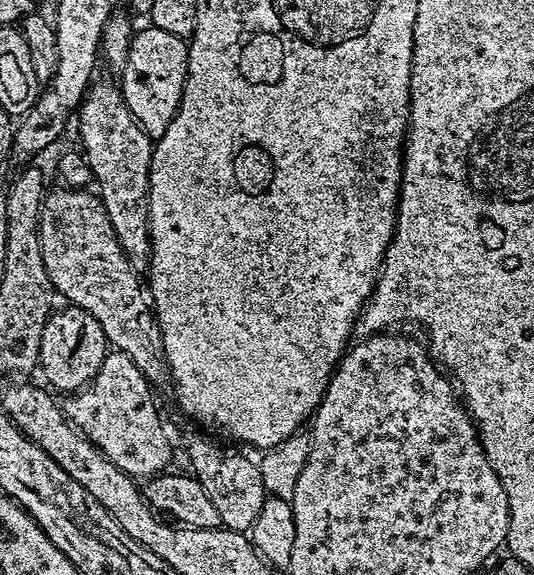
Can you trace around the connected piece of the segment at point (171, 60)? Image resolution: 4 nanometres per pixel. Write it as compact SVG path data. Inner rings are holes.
M146 25L143 31L133 32L126 63L120 69L120 86L132 117L151 141L161 137L178 111L184 93L189 56L187 40L164 33L164 29Z

